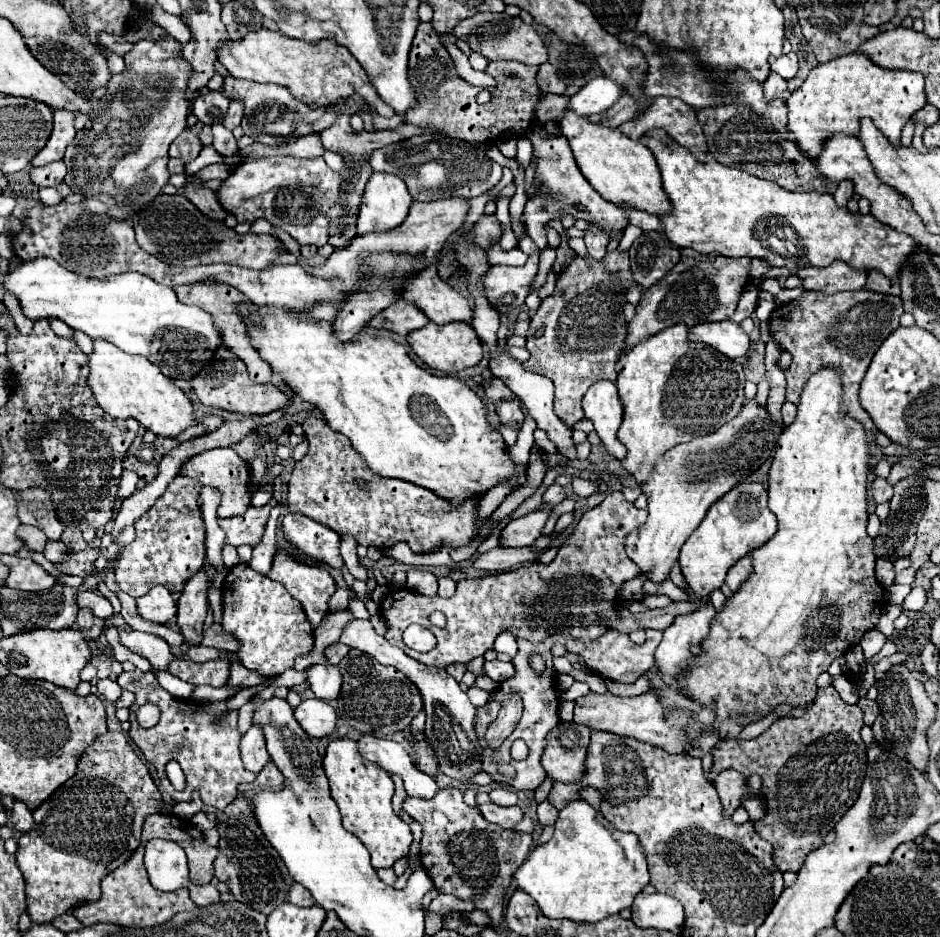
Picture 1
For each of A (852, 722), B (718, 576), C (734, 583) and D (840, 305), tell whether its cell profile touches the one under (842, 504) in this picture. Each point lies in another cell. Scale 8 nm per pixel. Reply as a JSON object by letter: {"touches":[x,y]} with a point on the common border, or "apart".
{"A":{"touches":[814,698]},"B":{"touches":[776,520]},"C":{"touches":[750,573]},"D":{"touches":[841,394]}}

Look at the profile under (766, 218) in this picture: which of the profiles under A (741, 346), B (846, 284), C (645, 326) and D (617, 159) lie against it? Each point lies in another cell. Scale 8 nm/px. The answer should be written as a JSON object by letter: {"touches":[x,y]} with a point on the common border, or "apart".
{"A":"apart","B":{"touches":[831,262]},"C":{"touches":[716,252]},"D":{"touches":[660,176]}}

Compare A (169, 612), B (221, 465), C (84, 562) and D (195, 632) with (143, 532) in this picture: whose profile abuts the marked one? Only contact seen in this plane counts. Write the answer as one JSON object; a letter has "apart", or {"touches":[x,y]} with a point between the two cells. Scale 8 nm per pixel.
{"A":{"touches":[153,586]},"B":{"touches":[192,478]},"C":"apart","D":{"touches":[190,577]}}

